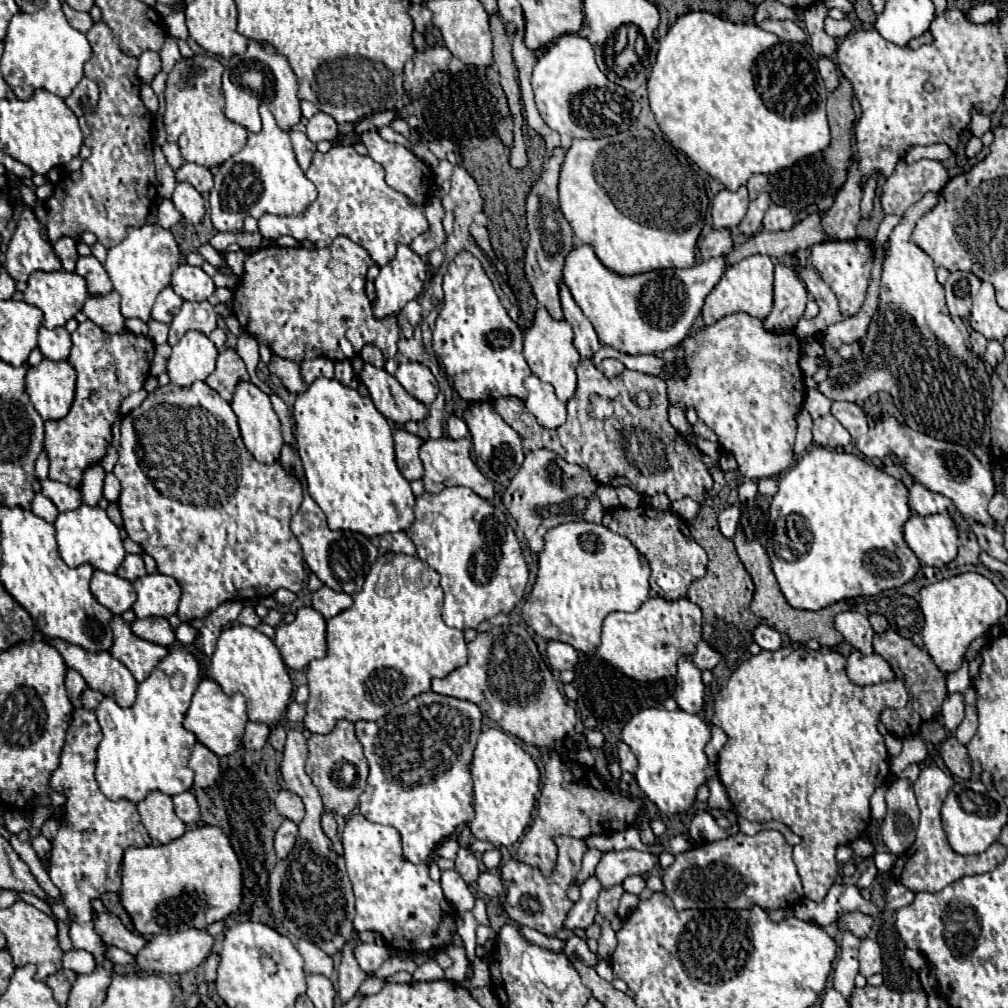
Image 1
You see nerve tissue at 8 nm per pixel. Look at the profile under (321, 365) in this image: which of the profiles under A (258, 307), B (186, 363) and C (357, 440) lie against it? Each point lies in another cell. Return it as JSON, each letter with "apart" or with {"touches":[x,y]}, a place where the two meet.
{"A":{"touches":[317,357]},"B":"apart","C":{"touches":[319,377]}}

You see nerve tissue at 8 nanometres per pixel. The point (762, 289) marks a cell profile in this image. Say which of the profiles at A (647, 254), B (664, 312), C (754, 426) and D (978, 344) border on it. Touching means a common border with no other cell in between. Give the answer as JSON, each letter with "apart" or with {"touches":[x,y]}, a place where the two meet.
{"A":"apart","B":{"touches":[712,289]},"C":{"touches":[733,313]},"D":"apart"}

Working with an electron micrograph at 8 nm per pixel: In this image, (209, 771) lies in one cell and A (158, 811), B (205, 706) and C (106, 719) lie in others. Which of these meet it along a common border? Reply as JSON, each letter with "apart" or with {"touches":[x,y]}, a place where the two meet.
{"A":"apart","B":{"touches":[208,748]},"C":{"touches":[190,766]}}

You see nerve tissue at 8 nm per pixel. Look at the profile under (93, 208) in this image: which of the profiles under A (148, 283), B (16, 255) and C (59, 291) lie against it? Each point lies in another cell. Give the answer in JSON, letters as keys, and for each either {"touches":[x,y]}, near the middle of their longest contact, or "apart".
{"A":{"touches":[127,234]},"B":{"touches":[41,227]},"C":"apart"}

